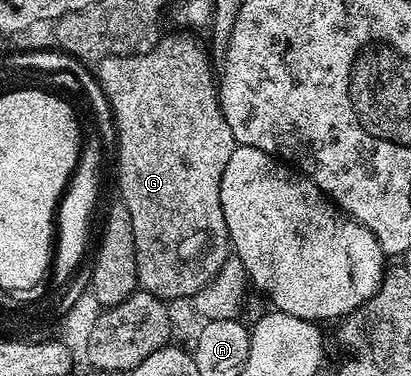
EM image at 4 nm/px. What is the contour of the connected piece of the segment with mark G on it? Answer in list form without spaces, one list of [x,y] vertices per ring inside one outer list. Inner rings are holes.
[[[172,33],[161,36],[160,42],[152,49],[144,49],[129,57],[102,57],[95,62],[94,72],[100,81],[101,89],[109,101],[112,109],[112,117],[116,127],[116,143],[114,155],[116,155],[116,169],[120,172],[119,200],[126,203],[130,211],[130,223],[134,227],[134,251],[136,252],[136,279],[139,288],[145,293],[152,293],[165,303],[180,301],[183,297],[195,298],[218,275],[222,266],[230,260],[230,242],[228,228],[226,227],[226,215],[220,206],[220,188],[222,187],[222,171],[226,171],[226,162],[230,155],[234,155],[237,144],[234,135],[230,132],[230,126],[220,110],[220,94],[218,92],[218,77],[212,73],[212,65],[208,62],[208,53],[192,37],[184,33]]]

